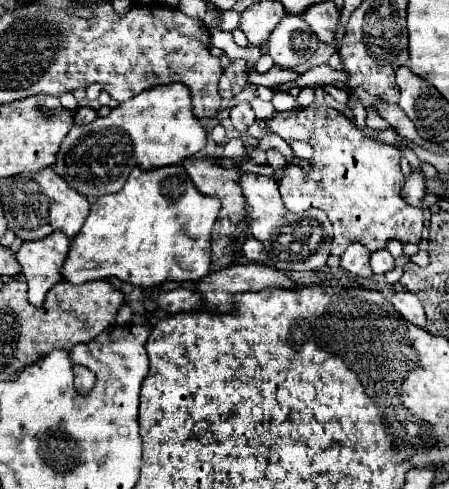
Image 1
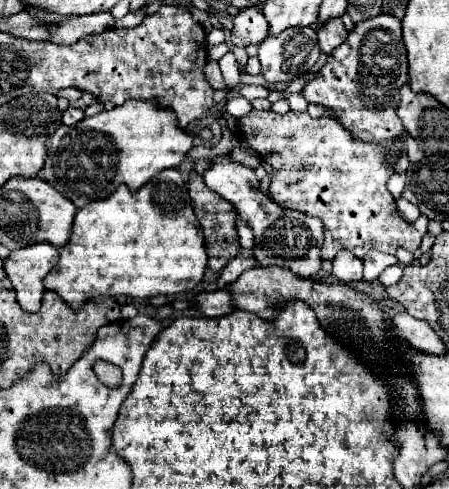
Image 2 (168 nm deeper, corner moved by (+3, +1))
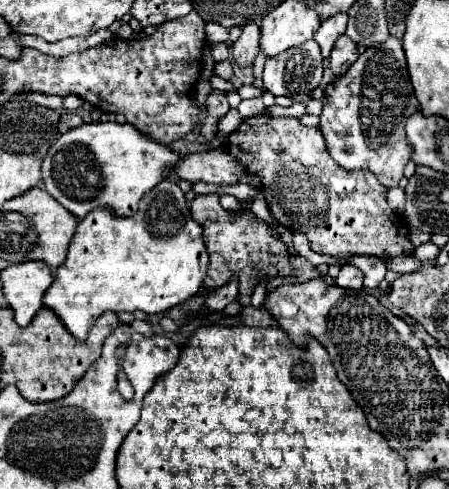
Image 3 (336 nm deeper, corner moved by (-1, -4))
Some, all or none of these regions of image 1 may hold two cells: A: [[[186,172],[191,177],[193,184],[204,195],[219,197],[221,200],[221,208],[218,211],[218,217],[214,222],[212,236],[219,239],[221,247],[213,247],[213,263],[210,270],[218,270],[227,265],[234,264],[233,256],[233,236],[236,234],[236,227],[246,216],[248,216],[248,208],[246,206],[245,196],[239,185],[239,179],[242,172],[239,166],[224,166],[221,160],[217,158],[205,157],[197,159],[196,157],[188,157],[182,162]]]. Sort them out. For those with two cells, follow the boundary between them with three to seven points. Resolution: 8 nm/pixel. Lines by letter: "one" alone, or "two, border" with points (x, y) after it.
A: one

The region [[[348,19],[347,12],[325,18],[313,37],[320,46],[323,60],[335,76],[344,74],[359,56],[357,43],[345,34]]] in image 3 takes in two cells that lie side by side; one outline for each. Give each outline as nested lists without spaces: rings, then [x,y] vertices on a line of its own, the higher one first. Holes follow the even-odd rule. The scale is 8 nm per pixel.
[[[347,12],[336,13],[322,20],[318,31],[314,34],[314,41],[320,46],[325,62],[329,60],[335,41],[345,34],[348,19]]]
[[[346,34],[338,37],[333,45],[329,60],[327,62],[330,69],[332,69],[335,76],[344,74],[352,63],[358,59],[357,43],[351,41]]]

